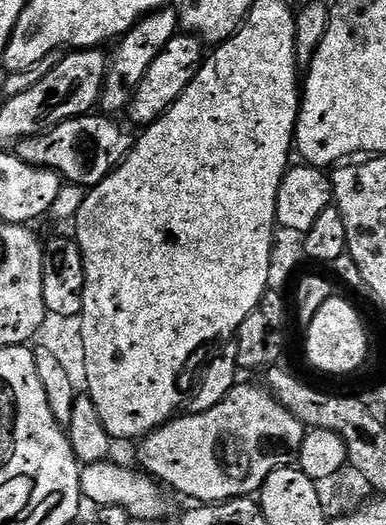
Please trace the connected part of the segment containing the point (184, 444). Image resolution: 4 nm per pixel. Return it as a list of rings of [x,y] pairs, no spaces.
[[[236,382],[235,388],[225,396],[221,405],[213,405],[213,409],[205,413],[184,414],[184,419],[176,417],[143,436],[138,444],[138,466],[164,488],[172,487],[173,490],[195,499],[191,501],[198,501],[203,505],[254,496],[269,473],[292,466],[299,458],[305,434],[303,422],[293,417],[293,413],[289,413],[285,405],[278,403],[266,386],[259,384],[258,387],[255,383],[243,382]]]

